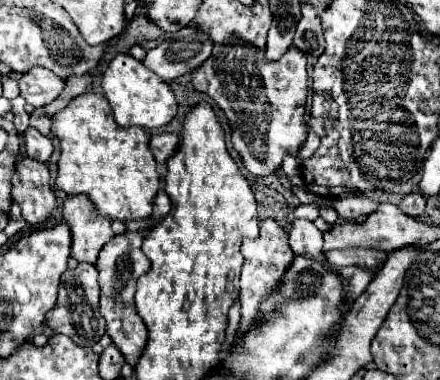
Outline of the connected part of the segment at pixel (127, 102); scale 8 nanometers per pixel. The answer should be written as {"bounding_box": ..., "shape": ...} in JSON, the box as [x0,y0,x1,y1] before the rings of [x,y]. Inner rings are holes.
{"bounding_box":[102,53,176,129],"shape":[[[118,53],[108,63],[102,73],[102,89],[120,127],[138,125],[144,129],[158,129],[176,115],[176,99],[168,83],[164,83],[158,75],[152,75],[152,71],[142,67],[142,63],[130,53]]]}

